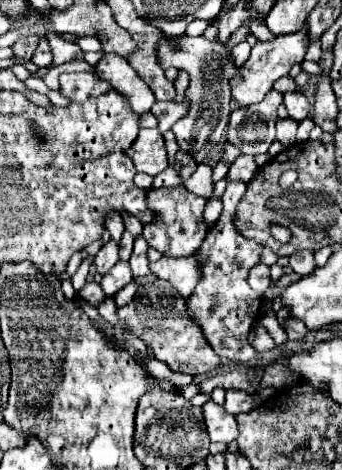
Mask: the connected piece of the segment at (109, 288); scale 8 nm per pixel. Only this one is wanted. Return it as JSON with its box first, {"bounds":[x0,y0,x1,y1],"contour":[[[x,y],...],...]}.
{"bounds":[101,261,131,297],"contour":[[[119,261],[103,279],[101,279],[101,287],[103,287],[103,293],[107,297],[113,297],[119,289],[123,289],[127,283],[131,281],[131,269],[127,263]]]}

